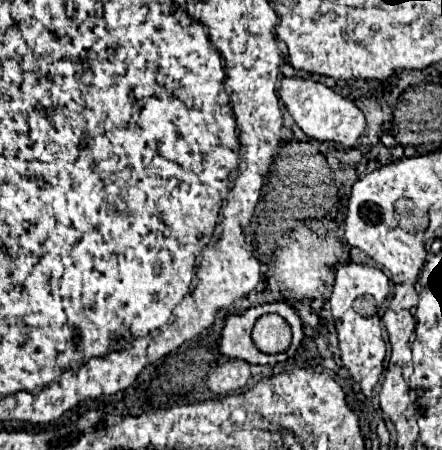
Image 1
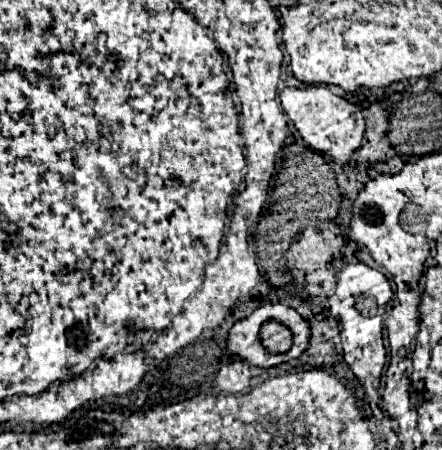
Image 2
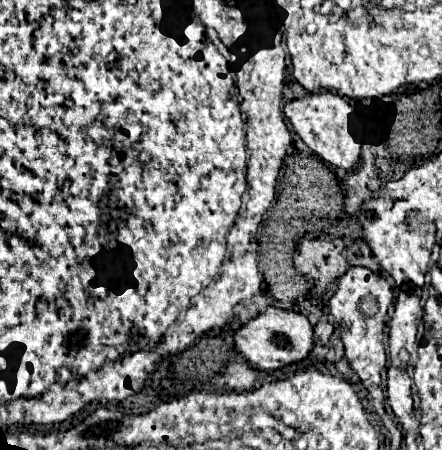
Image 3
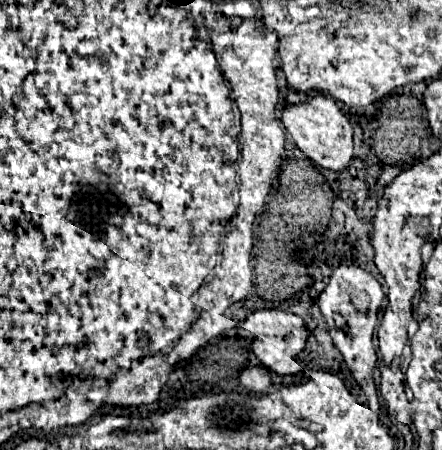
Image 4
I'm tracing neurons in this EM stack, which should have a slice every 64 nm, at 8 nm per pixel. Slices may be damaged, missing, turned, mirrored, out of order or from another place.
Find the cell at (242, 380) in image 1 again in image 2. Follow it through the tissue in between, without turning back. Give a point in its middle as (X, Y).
(233, 377)

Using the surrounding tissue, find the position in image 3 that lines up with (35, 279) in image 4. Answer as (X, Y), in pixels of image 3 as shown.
(25, 275)

